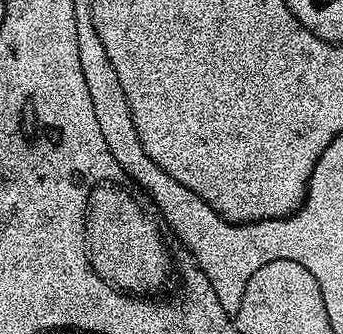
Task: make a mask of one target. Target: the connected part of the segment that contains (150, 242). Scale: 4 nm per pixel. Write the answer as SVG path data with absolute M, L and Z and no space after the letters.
M110 183L92 188L91 200L87 202L87 258L91 260L91 268L98 273L99 278L108 281L115 289L121 289L128 295L151 295L154 289L166 283L170 273L172 276L171 253L163 242L164 230L155 226L156 218L151 218L135 202L134 195L127 191L126 188Z

